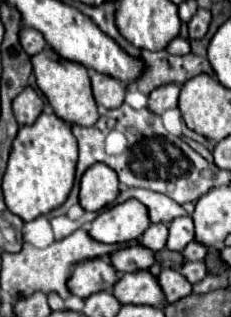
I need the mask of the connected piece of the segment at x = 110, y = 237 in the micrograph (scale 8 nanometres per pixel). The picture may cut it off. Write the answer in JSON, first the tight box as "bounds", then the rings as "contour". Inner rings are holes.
{"bounds":[89,199,151,243],"contour":[[[129,199],[115,205],[95,217],[89,229],[89,237],[99,243],[129,243],[139,239],[151,225],[147,209],[137,199]]]}

